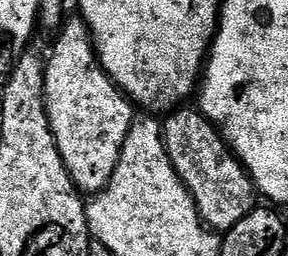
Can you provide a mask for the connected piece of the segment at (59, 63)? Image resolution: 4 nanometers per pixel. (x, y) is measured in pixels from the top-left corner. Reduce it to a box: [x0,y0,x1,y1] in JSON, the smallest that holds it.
[44,20,135,195]

